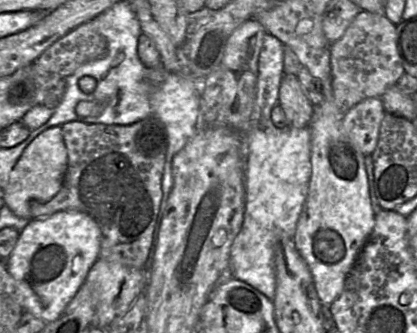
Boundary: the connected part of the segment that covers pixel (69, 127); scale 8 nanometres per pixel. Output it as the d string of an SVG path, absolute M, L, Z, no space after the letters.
M150 116L130 125L68 122L61 126L67 150L67 169L57 194L45 203L33 203L33 219L59 211L76 210L90 216L101 232L99 258L134 268L146 268L162 198L162 176L166 162L167 138L163 124Z

